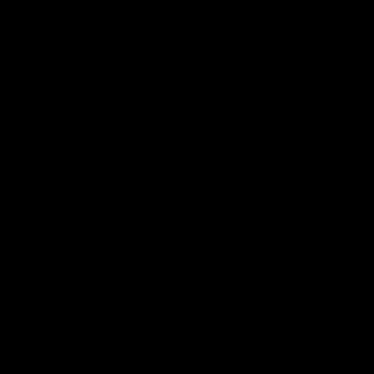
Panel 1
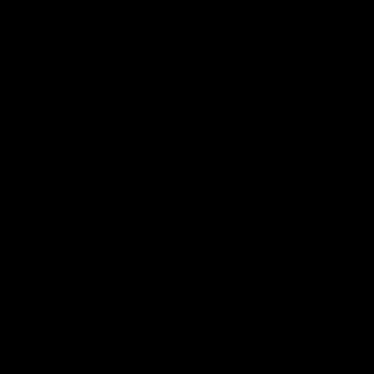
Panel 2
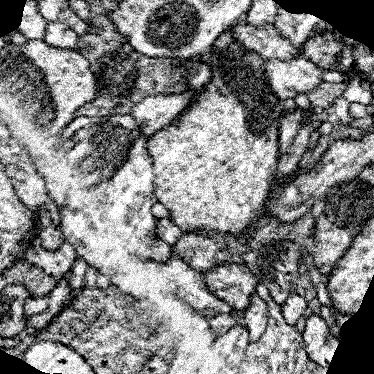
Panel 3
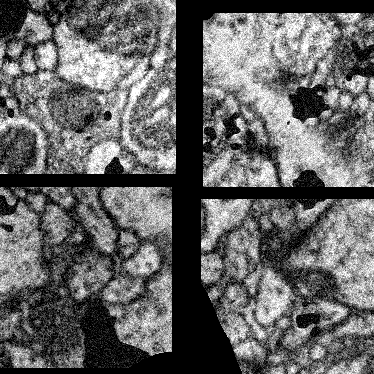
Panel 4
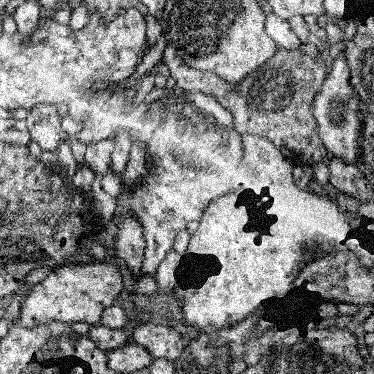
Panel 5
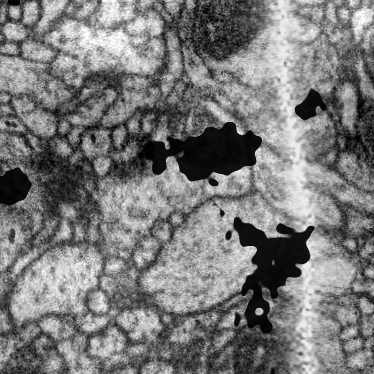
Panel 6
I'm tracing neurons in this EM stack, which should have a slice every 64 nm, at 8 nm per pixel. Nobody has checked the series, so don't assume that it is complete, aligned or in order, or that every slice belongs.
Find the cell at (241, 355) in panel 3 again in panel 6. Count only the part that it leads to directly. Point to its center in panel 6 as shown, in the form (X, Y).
(90, 324)

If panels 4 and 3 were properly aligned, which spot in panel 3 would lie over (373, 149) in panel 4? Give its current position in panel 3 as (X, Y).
(91, 353)

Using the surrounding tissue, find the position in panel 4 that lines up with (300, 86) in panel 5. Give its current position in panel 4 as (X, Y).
(44, 113)

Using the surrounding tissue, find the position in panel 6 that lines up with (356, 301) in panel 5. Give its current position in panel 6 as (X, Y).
(334, 290)

